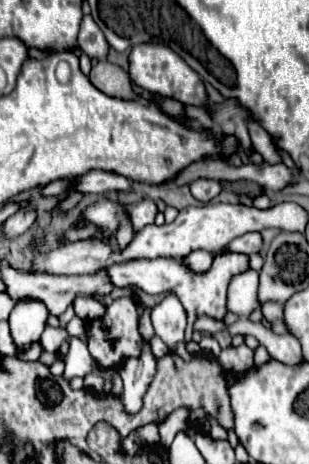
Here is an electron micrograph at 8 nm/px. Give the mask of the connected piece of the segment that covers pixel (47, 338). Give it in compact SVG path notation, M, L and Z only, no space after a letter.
M51 326L45 328L41 338L45 352L59 352L67 340L69 340L69 334L65 328L51 328Z

